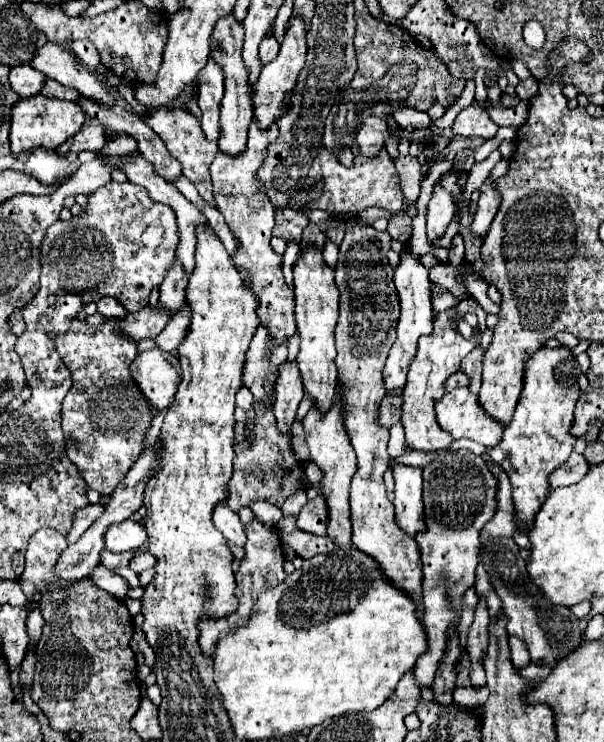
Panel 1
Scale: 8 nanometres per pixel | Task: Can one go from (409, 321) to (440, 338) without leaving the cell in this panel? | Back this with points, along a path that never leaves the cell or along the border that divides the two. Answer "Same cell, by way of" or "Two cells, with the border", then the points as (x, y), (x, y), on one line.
Two cells, with the border (401, 395), (405, 388), (410, 364), (414, 361), (417, 354), (419, 339), (432, 333), (433, 319)

